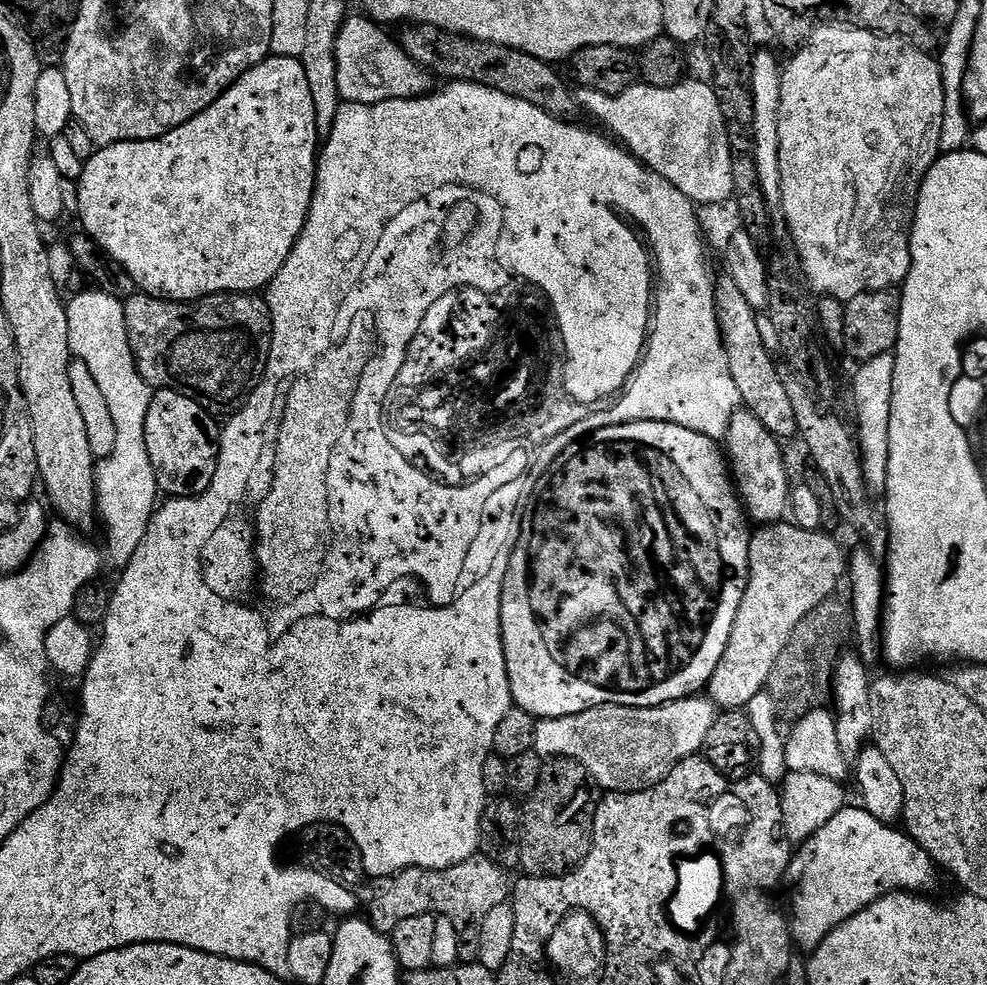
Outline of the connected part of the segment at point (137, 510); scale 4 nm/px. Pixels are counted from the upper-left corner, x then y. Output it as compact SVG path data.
M99 290L91 291L80 292L67 301L70 346L73 357L94 374L94 382L98 382L114 417L114 430L118 430L114 454L96 465L96 506L99 519L108 527L108 552L117 569L123 570L132 561L134 550L142 546L152 513L158 507L156 475L146 450L146 410L150 410L154 389L136 368L122 301Z

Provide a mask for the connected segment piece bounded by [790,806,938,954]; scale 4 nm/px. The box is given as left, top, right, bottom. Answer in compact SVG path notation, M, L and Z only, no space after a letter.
M845 806L830 822L826 822L821 829L808 840L799 845L800 853L794 856L794 872L800 875L800 881L796 884L796 897L792 900L792 912L790 908L790 929L792 943L801 953L811 954L831 932L838 926L842 926L854 914L866 910L878 898L888 896L891 892L915 892L925 891L927 884L936 880L937 865L928 857L926 850L921 848L917 840L913 840L907 831L891 824L878 822L874 814L870 814L862 806Z

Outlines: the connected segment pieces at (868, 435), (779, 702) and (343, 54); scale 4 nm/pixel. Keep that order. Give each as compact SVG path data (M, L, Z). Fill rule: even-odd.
M892 352L878 354L878 358L870 358L859 365L856 377L852 380L852 400L856 403L856 428L860 449L860 466L864 472L864 485L869 493L887 493L886 478L890 470L890 398L894 394L894 355Z
M840 598L823 600L790 634L790 640L778 654L774 670L770 670L766 689L776 707L776 715L781 721L795 722L810 714L815 708L827 705L832 695L832 676L836 673L836 662L845 651L844 643L849 643L853 631L852 617L847 603Z
M349 15L336 39L336 82L341 101L377 104L387 100L413 100L433 91L433 73L406 54L399 39L391 40L385 29L367 15Z

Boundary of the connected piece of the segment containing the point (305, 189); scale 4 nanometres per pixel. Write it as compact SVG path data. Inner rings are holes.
M269 55L249 72L243 72L206 111L190 118L190 122L153 140L123 140L101 147L92 157L87 157L84 173L78 181L78 217L84 223L83 231L98 242L98 246L102 246L111 260L124 267L141 293L158 296L162 300L200 300L219 292L256 294L267 289L278 270L286 266L286 258L290 258L302 234L316 189L318 145L321 140L320 133L316 131L314 97L310 95L310 82L306 78L303 59Z

